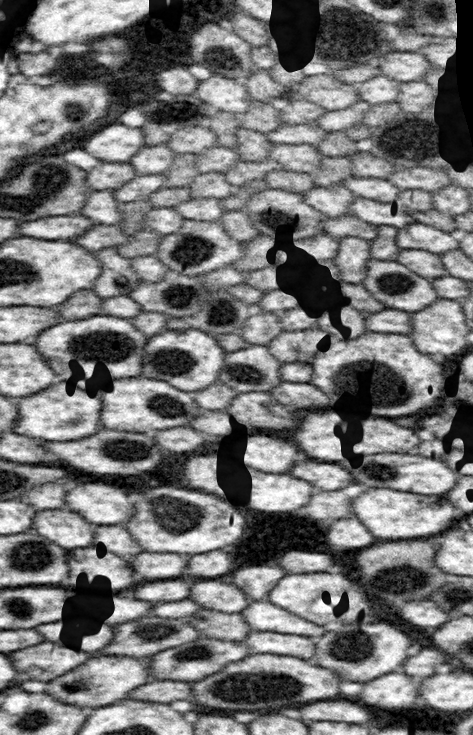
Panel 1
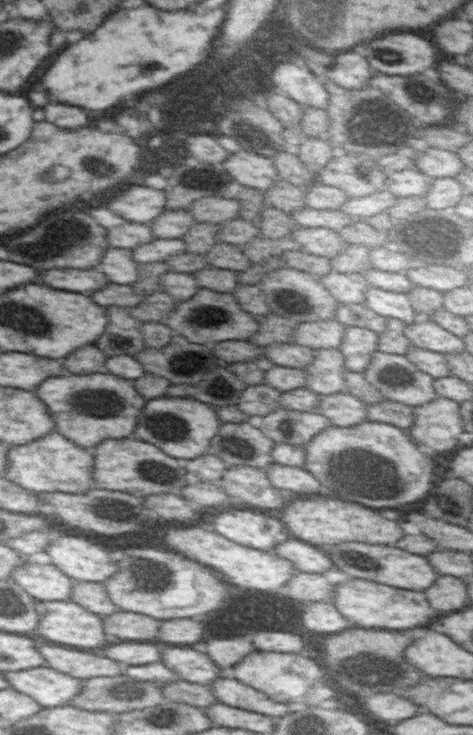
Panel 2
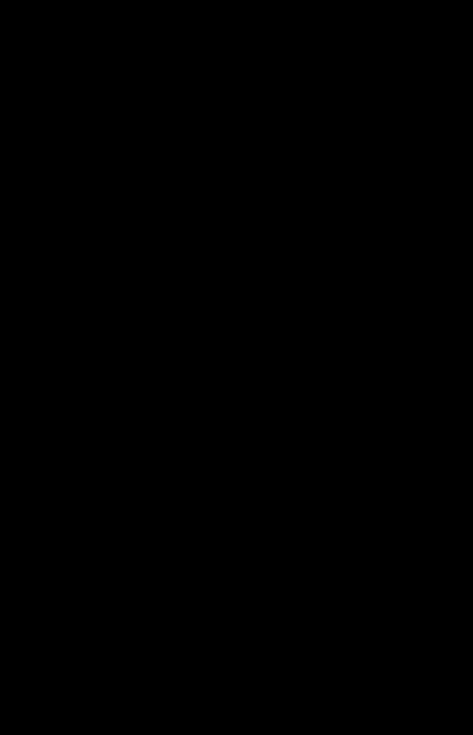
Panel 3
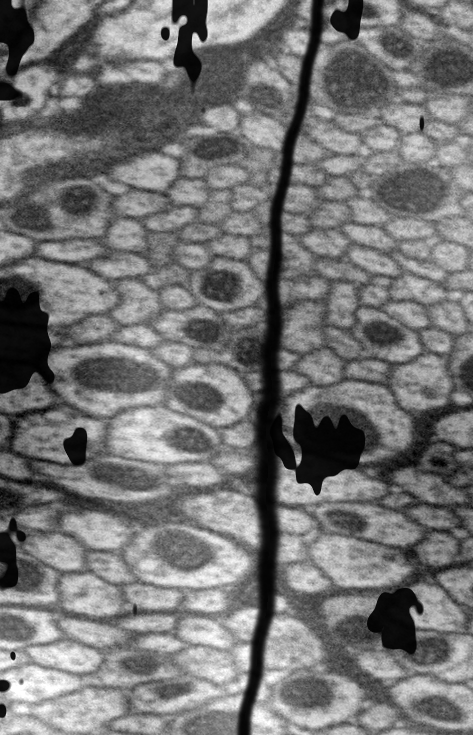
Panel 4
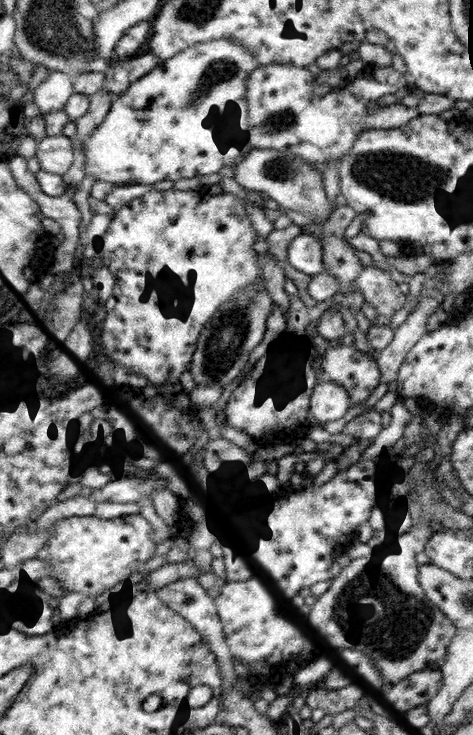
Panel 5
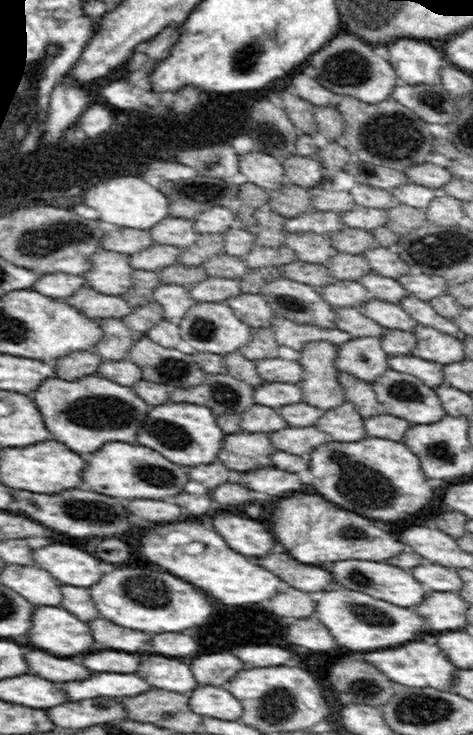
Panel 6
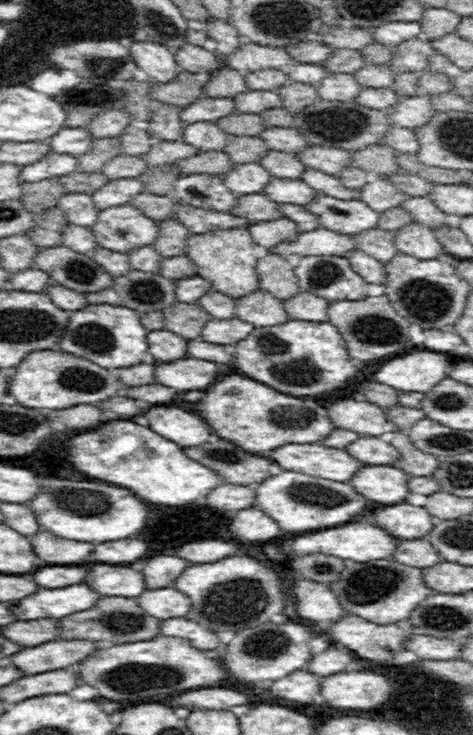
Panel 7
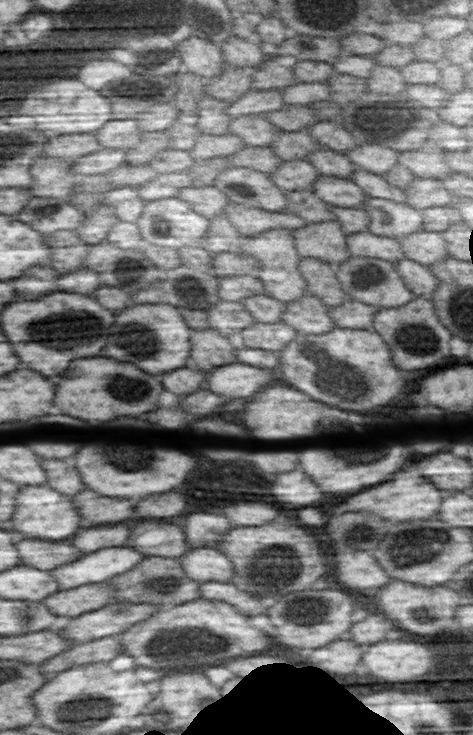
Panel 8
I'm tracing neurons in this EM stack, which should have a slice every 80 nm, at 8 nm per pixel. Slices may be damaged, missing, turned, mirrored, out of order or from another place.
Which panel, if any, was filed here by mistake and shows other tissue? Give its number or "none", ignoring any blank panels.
5

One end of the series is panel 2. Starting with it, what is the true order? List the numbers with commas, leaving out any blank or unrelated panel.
2, 1, 4, 6, 8, 7

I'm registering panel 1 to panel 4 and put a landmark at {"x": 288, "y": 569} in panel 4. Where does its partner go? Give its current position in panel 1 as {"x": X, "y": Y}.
{"x": 318, "y": 526}

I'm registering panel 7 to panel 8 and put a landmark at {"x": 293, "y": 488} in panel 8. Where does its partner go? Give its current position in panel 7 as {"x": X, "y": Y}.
{"x": 262, "y": 525}

